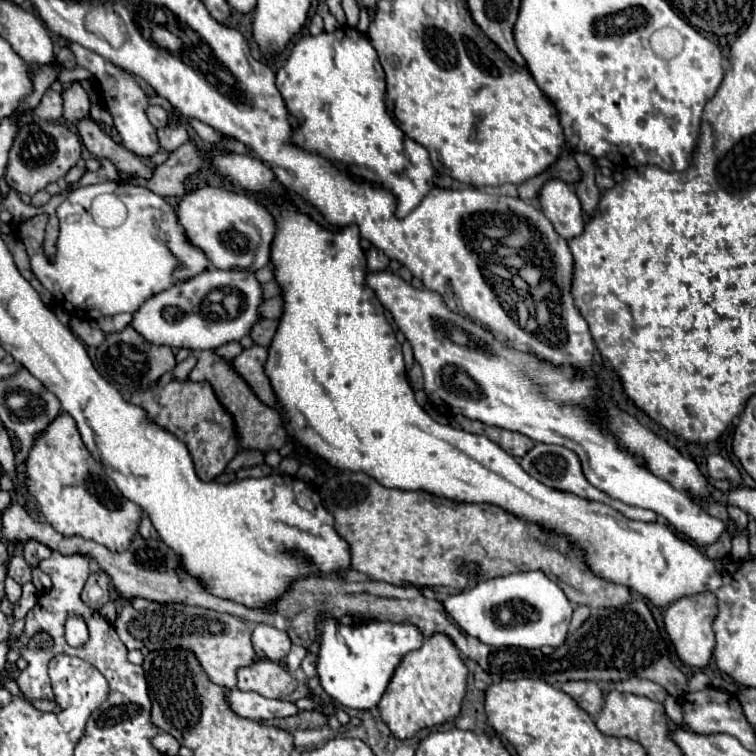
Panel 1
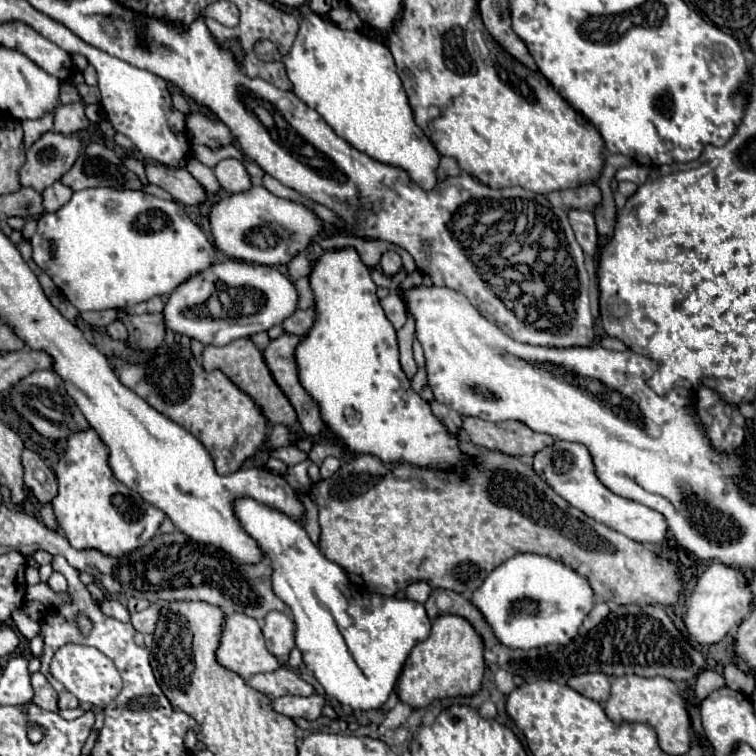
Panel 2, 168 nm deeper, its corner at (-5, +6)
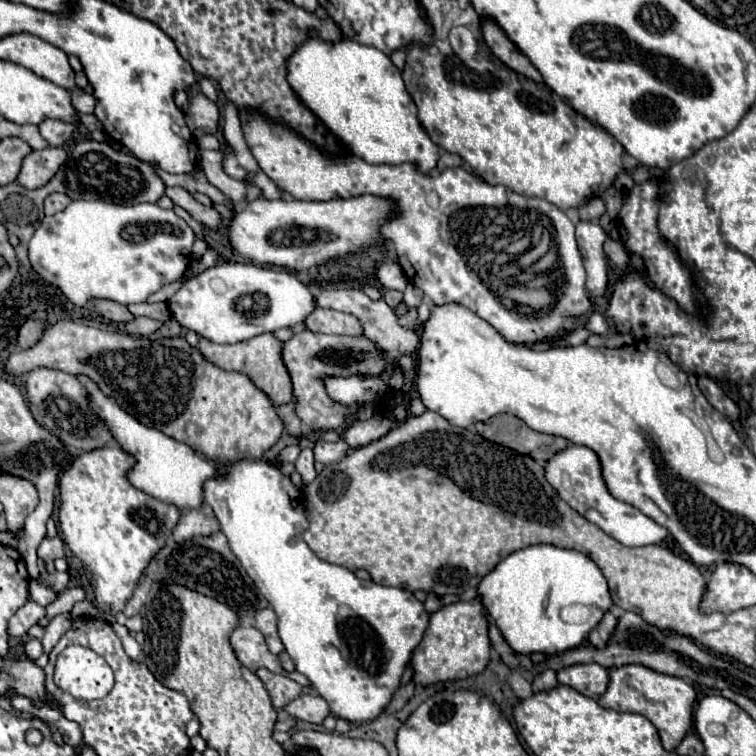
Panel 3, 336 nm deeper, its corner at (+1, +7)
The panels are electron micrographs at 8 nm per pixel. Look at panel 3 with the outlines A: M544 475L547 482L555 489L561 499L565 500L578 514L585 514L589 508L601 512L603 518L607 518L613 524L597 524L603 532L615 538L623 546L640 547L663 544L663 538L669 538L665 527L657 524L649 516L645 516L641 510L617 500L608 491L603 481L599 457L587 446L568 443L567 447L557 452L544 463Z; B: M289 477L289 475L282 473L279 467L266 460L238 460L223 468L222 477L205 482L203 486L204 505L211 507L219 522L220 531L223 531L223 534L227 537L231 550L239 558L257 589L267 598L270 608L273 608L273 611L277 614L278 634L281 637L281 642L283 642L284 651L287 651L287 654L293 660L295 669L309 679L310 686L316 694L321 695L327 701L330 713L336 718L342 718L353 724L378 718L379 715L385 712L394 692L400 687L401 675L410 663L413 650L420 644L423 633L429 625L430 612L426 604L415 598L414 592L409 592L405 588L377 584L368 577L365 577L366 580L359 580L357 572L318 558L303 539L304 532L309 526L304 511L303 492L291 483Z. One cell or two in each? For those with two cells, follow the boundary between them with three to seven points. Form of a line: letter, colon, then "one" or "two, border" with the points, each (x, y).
A: one
B: one

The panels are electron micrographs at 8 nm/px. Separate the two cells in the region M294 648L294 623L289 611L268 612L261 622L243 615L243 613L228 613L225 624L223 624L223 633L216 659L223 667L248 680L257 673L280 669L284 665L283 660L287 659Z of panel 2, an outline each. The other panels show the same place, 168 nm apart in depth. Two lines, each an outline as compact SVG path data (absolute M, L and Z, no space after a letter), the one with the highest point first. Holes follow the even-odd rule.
M289 611L268 612L261 626L267 650L280 661L287 659L295 648L294 623Z
M243 613L226 614L216 659L220 665L239 674L245 680L257 675L257 673L275 671L284 665L283 661L280 661L278 657L267 650L261 622L253 619L253 617L243 615Z

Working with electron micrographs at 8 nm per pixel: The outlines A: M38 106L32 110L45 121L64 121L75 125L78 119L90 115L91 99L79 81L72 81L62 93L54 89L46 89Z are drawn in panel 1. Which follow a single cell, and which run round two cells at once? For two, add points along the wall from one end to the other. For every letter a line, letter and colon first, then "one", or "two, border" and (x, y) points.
A: two, border (61, 93), (62, 107), (63, 120)

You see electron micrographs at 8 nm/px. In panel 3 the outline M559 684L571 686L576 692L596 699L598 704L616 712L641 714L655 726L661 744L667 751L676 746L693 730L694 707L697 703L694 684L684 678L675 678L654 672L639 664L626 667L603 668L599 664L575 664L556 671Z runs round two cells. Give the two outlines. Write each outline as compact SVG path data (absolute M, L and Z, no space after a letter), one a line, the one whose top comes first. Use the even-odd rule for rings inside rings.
M575 664L574 667L565 667L556 671L559 684L571 686L589 698L598 699L605 693L609 684L608 668L599 664Z
M639 664L614 667L608 672L609 684L605 693L597 699L598 704L616 712L641 714L655 726L663 748L675 751L686 734L693 730L694 707L697 703L695 685L684 678L660 674Z

